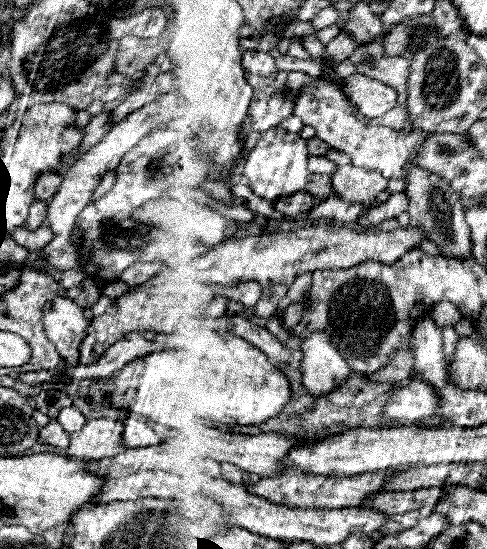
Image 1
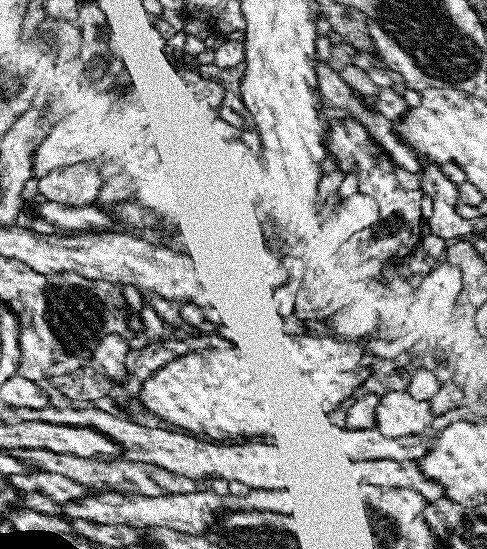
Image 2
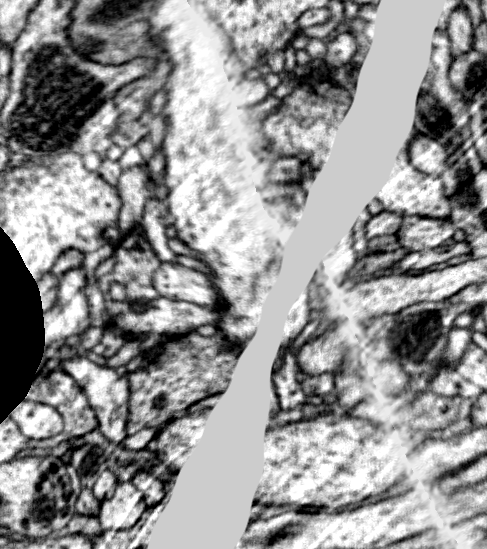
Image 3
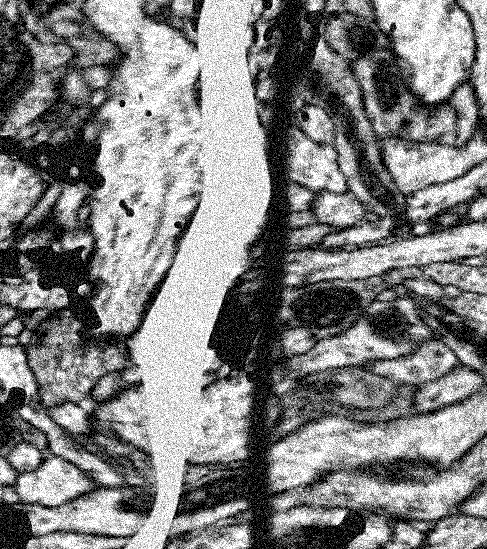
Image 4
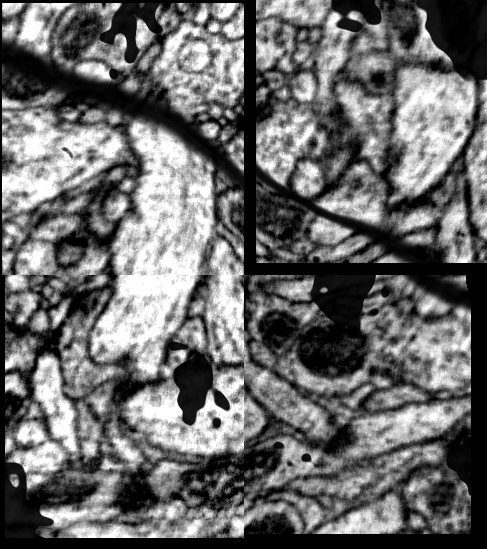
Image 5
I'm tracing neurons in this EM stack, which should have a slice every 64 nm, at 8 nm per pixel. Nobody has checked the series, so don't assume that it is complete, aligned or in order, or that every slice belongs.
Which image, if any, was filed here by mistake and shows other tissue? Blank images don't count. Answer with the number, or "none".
none

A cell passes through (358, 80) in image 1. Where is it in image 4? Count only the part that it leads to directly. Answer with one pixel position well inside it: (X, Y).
(316, 124)

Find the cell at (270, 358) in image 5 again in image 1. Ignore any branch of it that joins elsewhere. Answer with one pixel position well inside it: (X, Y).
(323, 370)

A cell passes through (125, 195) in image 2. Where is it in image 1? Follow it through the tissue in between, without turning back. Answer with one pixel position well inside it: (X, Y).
(319, 186)

